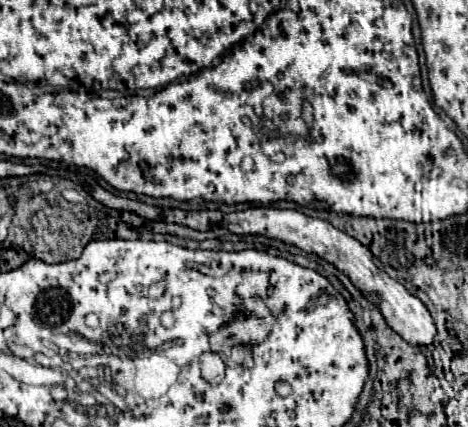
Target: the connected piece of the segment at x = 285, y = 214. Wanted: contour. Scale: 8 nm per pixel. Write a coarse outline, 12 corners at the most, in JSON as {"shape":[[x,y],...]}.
{"shape":[[295,209],[190,211],[185,225],[227,222],[333,263],[411,345],[435,341],[427,307],[379,271],[373,253]]}

